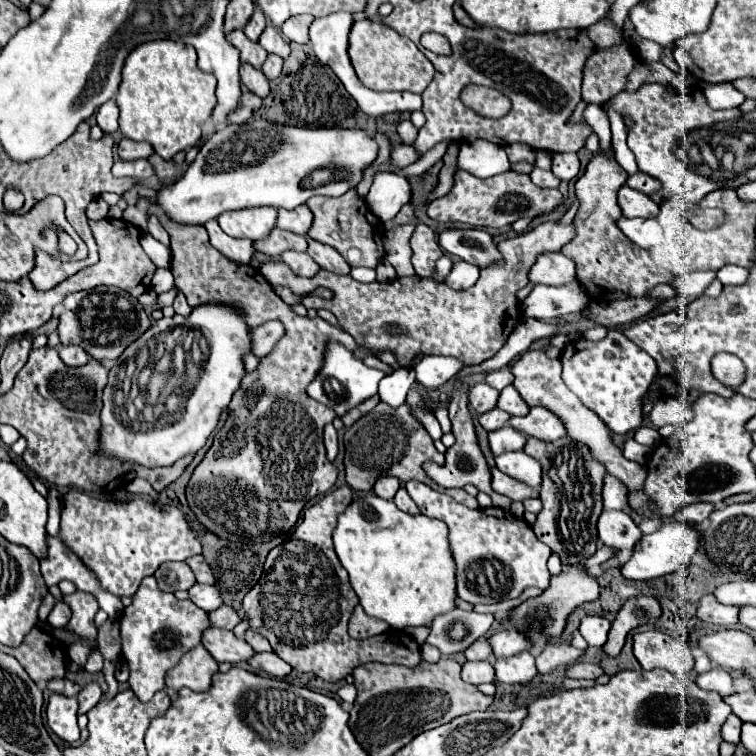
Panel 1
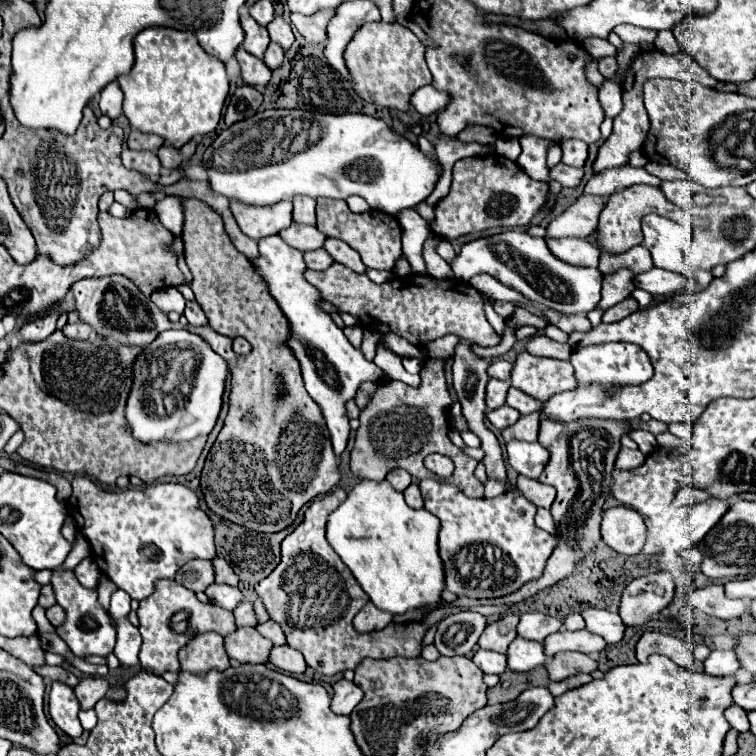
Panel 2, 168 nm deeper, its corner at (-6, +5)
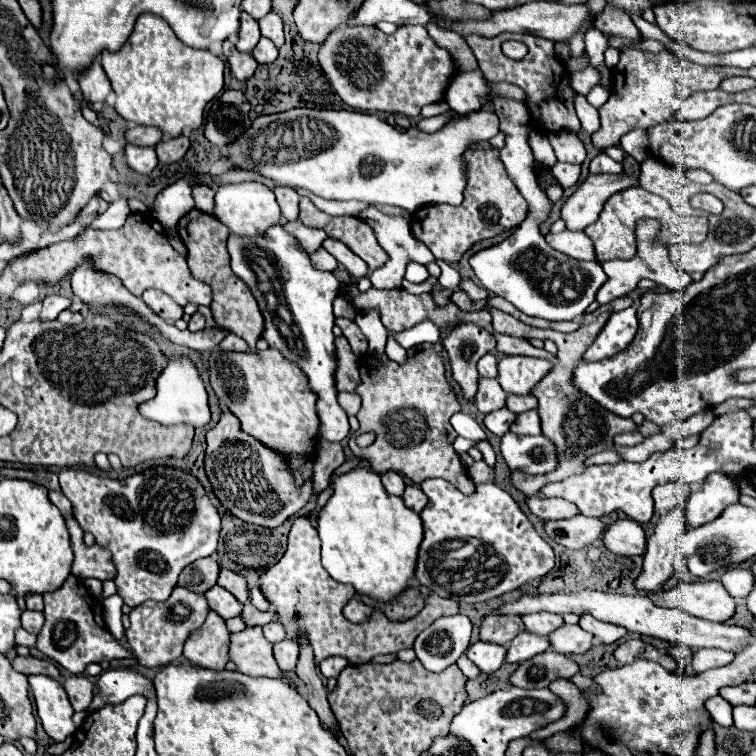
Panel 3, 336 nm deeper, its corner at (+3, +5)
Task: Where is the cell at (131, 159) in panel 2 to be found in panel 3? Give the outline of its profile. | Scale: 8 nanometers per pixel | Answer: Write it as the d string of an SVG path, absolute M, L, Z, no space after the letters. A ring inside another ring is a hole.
M125 146L127 164L139 172L139 174L151 174L151 170L157 166L157 156L153 148L141 148L141 146Z

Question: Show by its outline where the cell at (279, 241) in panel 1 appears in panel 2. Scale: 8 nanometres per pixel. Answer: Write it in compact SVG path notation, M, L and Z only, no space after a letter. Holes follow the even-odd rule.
M292 224L290 228L282 230L280 236L294 248L298 248L300 252L310 252L310 250L318 250L324 246L326 236L316 228L316 226L302 226L302 224Z

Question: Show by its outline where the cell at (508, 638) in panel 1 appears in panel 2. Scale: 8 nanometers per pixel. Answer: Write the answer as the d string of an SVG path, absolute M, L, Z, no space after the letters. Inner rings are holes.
M532 612L532 614L522 614L520 624L518 624L518 636L544 642L546 636L554 634L556 630L562 628L562 620L554 616L546 616L542 612Z

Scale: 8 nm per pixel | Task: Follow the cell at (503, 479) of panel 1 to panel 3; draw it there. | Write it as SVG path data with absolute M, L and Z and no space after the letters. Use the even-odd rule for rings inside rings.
M527 496L529 510L541 520L559 520L577 514L577 506L563 500L563 498L541 498L541 496Z

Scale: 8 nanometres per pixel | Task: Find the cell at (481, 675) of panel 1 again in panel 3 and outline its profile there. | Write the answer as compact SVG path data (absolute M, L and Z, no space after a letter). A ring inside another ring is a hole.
M475 642L467 648L469 660L475 662L479 670L485 674L493 674L495 670L499 670L499 666L505 660L505 654L507 654L505 646L497 646L491 642Z

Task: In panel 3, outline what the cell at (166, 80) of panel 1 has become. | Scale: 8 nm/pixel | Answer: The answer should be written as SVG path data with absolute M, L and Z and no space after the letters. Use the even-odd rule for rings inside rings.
M141 14L123 48L119 52L103 52L101 64L91 64L83 78L77 78L83 98L93 110L99 112L103 108L113 86L117 94L115 110L127 122L155 126L169 138L177 138L185 130L201 128L207 102L223 90L223 60L207 50L195 50L183 44L173 28L155 14Z

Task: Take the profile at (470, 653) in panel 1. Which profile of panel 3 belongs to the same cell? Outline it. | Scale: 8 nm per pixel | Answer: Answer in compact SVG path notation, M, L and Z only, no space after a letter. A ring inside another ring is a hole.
M489 614L483 618L479 628L479 640L501 644L505 646L515 638L515 634L521 634L523 622L519 616L501 616L501 614Z

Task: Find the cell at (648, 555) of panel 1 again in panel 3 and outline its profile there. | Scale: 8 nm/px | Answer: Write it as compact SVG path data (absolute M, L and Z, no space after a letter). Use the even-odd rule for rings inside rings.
M719 474L707 476L699 492L691 492L685 506L687 528L699 528L713 522L727 506L739 502L739 492L731 480Z

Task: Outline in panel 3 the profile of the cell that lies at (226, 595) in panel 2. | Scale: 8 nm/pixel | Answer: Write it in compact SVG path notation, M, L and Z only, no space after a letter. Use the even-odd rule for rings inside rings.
M213 586L205 592L205 598L209 602L209 606L221 616L221 618L233 618L241 614L243 604L225 588L221 586Z

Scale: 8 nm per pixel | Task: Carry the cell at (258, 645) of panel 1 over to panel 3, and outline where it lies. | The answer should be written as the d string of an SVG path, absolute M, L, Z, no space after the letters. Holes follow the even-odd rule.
M269 622L263 626L263 636L273 644L281 642L285 638L285 628L279 622Z

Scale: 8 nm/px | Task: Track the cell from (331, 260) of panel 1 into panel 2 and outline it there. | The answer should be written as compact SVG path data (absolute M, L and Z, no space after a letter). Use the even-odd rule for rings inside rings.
M328 238L328 240L324 242L324 248L326 248L326 252L330 252L330 256L332 256L336 262L348 266L350 270L354 270L354 272L358 272L358 274L364 274L364 272L366 272L366 266L362 264L360 254L358 254L354 248L350 248L346 242L336 240L336 238Z

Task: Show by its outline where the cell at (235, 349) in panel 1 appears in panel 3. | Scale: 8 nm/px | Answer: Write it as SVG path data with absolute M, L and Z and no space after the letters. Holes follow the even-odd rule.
M173 354L167 356L167 364L161 370L161 374L155 380L155 396L151 400L145 400L139 404L139 414L147 420L159 422L163 426L177 426L177 424L189 424L193 428L203 428L209 422L209 404L207 404L207 390L203 384L203 378L191 358L185 354Z

